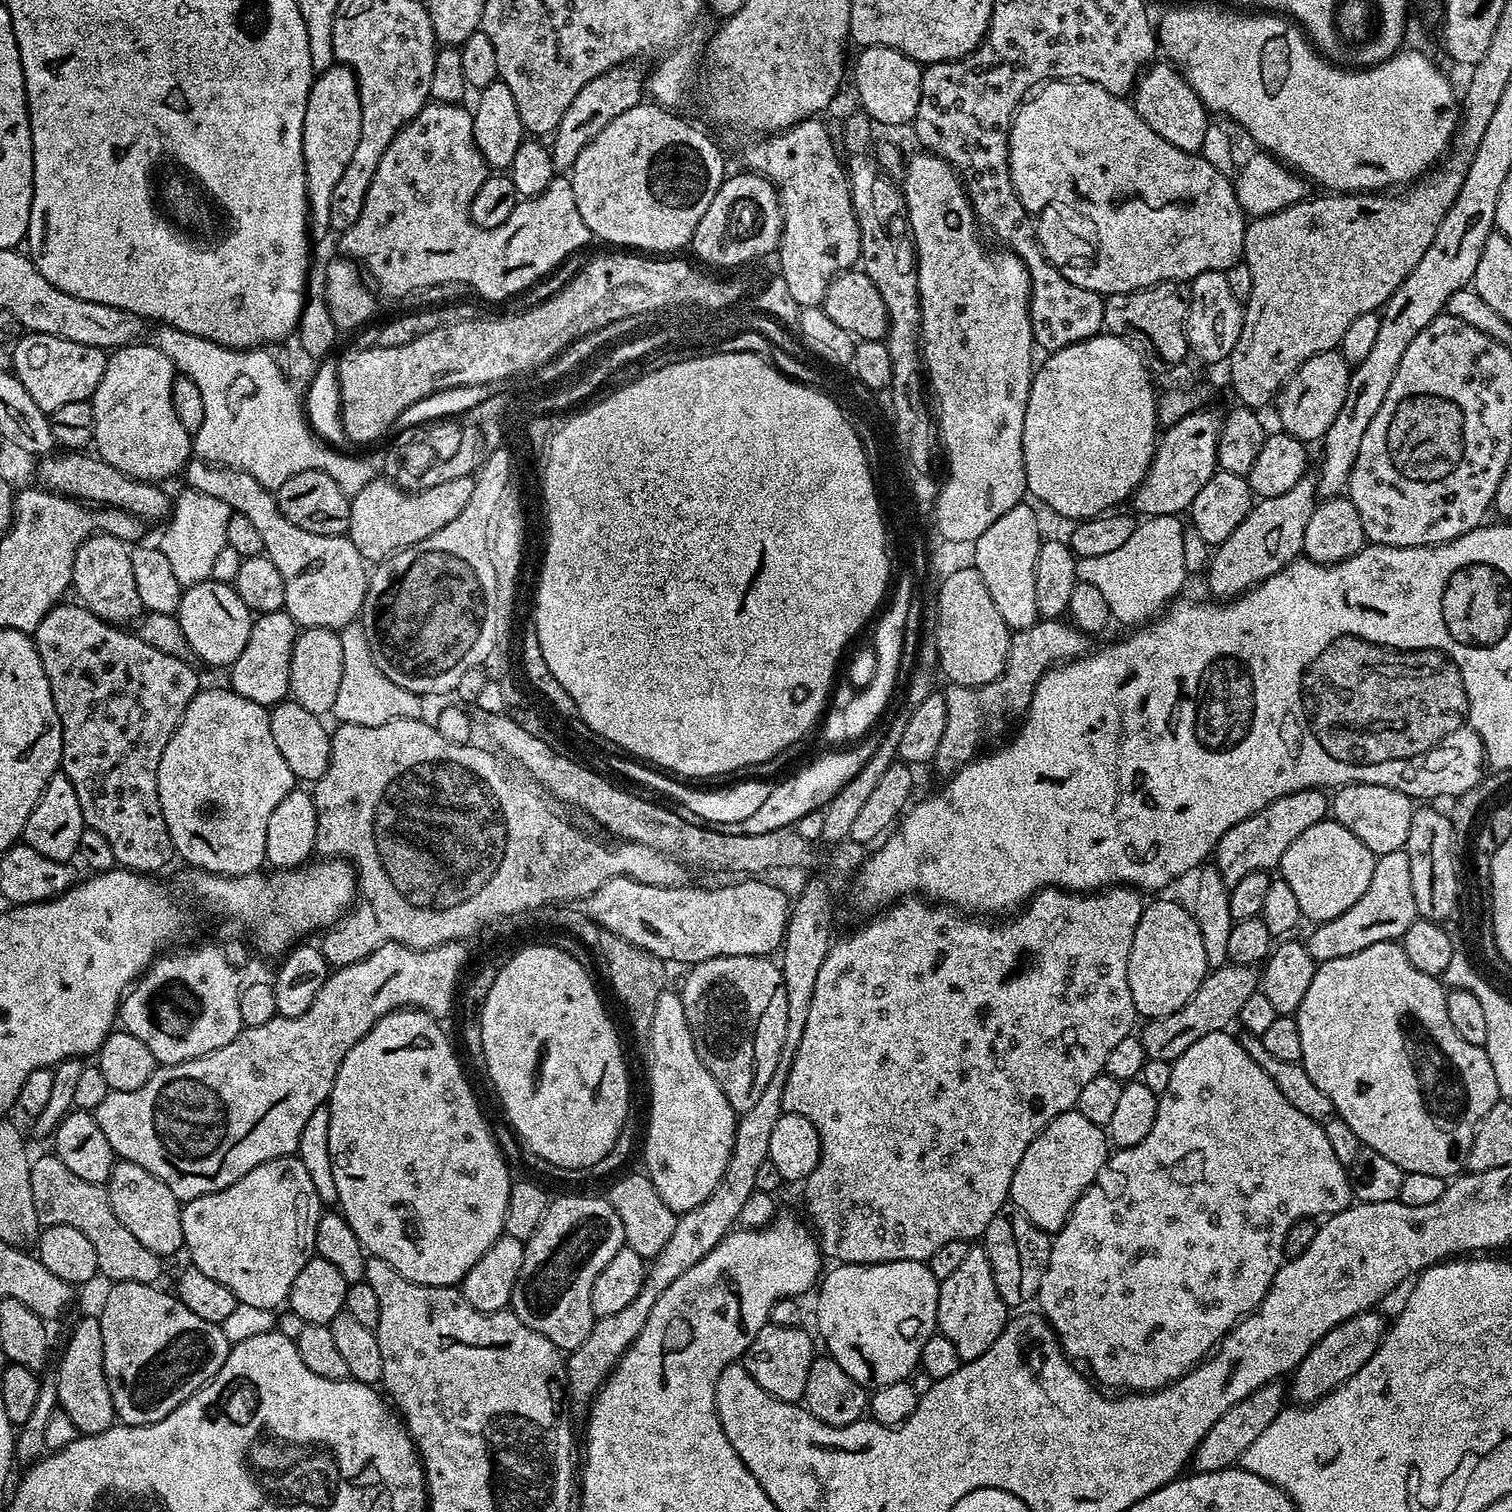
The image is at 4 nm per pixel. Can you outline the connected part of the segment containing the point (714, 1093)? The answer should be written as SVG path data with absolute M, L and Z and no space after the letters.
M666 990L658 994L658 1007L654 1010L654 1022L646 1043L652 1051L652 1069L648 1072L648 1080L652 1083L652 1109L648 1112L648 1137L644 1140L644 1164L648 1167L646 1175L654 1190L658 1190L662 1202L666 1202L672 1212L681 1214L705 1202L718 1186L726 1170L726 1162L730 1162L730 1154L734 1150L738 1114L730 1102L726 1102L726 1094L722 1094L722 1086L714 1082L714 1074L702 1066L698 1050L694 1050L694 1038L686 1022L686 1010L679 991Z

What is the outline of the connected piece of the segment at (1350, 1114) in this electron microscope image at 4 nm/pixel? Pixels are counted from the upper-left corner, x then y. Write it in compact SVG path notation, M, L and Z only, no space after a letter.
M1387 940L1377 942L1375 946L1366 946L1366 950L1358 950L1358 954L1350 954L1346 958L1334 958L1330 962L1319 965L1314 979L1306 990L1306 998L1302 998L1302 1006L1294 1013L1298 1022L1298 1034L1302 1034L1302 1058L1306 1074L1310 1074L1314 1086L1330 1098L1333 1113L1358 1134L1361 1145L1378 1150L1390 1162L1395 1162L1405 1173L1432 1174L1445 1178L1455 1178L1465 1171L1468 1155L1474 1142L1476 1127L1490 1114L1497 1100L1501 1099L1498 1090L1498 1078L1494 1078L1494 1066L1490 1066L1487 1047L1479 1048L1466 1042L1454 1030L1450 1018L1446 1015L1446 988L1437 977L1422 974L1422 970L1412 966L1406 958L1403 943Z

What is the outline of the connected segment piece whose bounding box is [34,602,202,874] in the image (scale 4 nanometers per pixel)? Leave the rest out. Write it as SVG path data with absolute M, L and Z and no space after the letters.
M61 602L51 608L46 614L46 618L42 618L42 622L38 622L34 633L38 658L42 658L42 670L46 670L54 706L58 710L58 718L62 722L60 768L66 774L66 778L70 778L70 782L74 782L74 790L77 792L78 802L82 806L82 818L85 825L98 830L98 834L106 837L106 842L110 842L110 846L114 850L117 865L121 868L128 868L132 872L160 874L156 872L162 871L171 860L174 860L174 849L170 830L166 826L166 818L162 814L162 806L158 802L158 762L162 762L162 750L166 750L170 738L180 724L186 706L196 697L197 692L201 691L202 683L200 684L195 670L191 668L193 665L189 661L179 660L170 654L162 654L162 650L154 650L154 646L146 646L146 642L142 642L139 634L132 633L131 636L128 630L114 624L107 624L105 620L98 619L88 608L79 603L68 603Z

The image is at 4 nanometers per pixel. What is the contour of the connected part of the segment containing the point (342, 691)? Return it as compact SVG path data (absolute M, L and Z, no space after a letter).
M370 644L342 646L342 658L341 685L338 686L338 695L332 711L333 717L336 716L339 723L380 726L396 720L418 720L425 715L423 697L386 678L373 661Z

